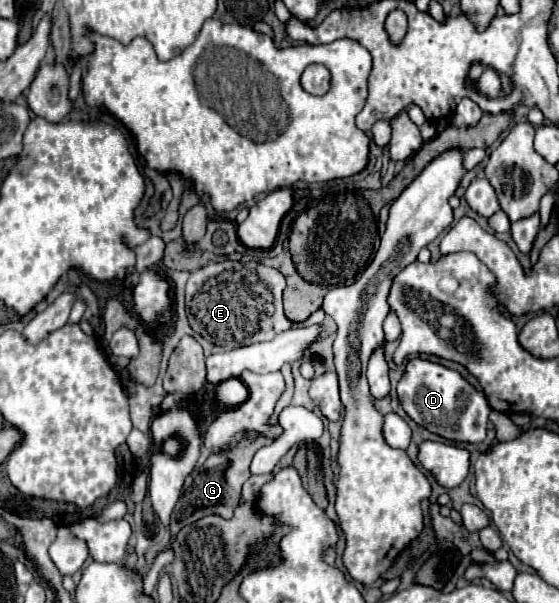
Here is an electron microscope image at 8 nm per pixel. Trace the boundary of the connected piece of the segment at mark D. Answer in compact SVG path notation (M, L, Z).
M415 356L407 362L407 370L397 384L397 394L403 410L429 432L465 444L479 444L485 440L491 406L485 394L475 390L467 380L463 380L459 372Z

